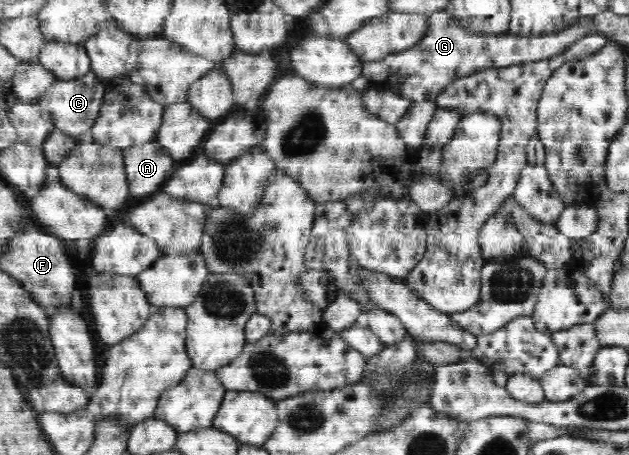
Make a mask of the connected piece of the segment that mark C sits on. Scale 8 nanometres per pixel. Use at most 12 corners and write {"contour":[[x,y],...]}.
{"contour":[[93,71],[56,80],[37,103],[79,137],[100,115],[105,82]]}

